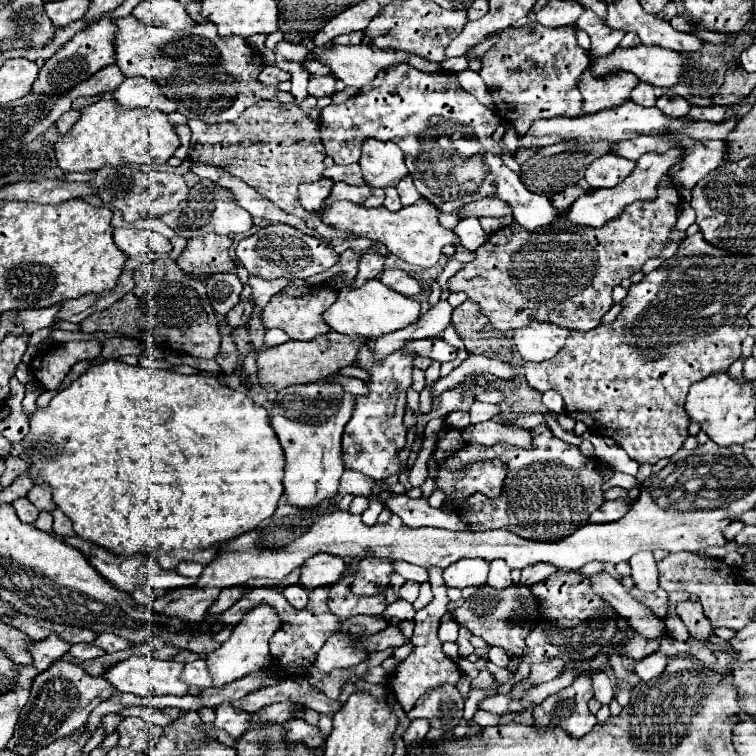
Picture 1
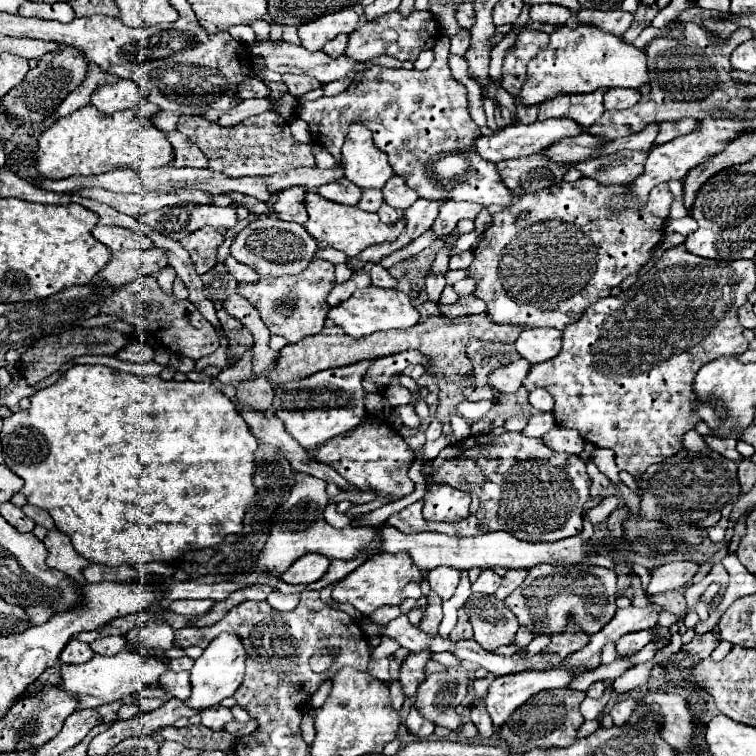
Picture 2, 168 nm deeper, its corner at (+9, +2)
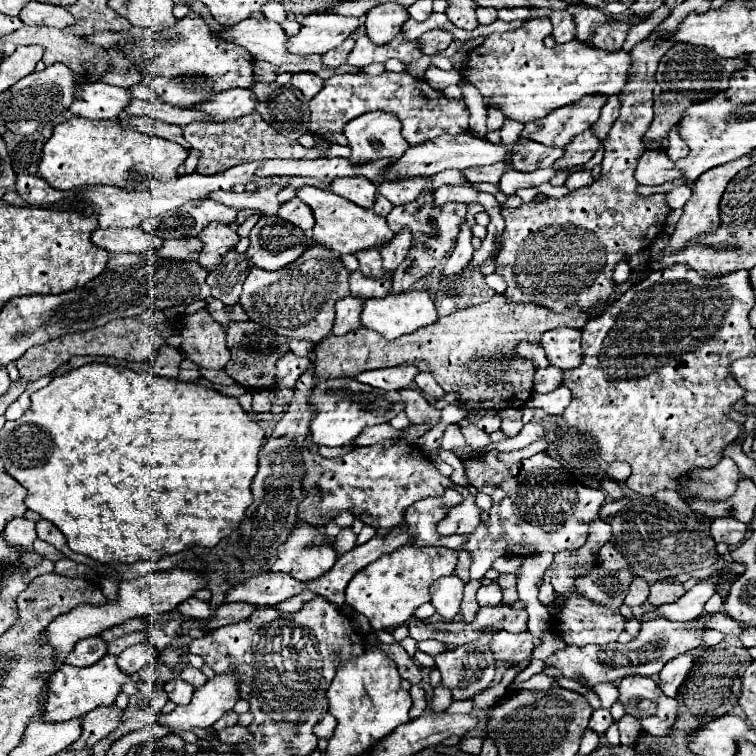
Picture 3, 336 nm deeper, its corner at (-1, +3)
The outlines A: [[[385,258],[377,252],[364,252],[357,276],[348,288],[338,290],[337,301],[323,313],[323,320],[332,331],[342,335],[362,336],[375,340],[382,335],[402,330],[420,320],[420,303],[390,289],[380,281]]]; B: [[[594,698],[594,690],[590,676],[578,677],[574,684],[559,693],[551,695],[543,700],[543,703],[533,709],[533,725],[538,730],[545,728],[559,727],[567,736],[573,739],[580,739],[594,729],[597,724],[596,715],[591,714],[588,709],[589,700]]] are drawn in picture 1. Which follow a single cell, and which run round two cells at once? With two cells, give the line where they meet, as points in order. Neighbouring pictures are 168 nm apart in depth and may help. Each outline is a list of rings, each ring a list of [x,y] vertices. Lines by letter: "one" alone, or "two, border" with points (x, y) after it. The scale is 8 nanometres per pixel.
A: two, border (379, 278), (371, 278), (356, 288), (350, 285)
B: one

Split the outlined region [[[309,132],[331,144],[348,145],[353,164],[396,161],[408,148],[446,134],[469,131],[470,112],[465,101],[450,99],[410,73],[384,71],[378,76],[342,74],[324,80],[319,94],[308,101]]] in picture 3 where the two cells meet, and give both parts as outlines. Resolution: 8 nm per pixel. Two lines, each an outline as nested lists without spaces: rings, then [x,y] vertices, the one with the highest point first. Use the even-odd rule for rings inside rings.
[[[363,71],[355,74],[347,73],[340,76],[332,76],[332,78],[324,80],[320,93],[308,101],[308,106],[309,132],[314,134],[314,137],[320,136],[320,138],[328,140],[331,144],[347,145],[348,140],[344,136],[343,131],[345,124],[357,116],[374,110],[383,110],[384,112],[396,114],[402,125],[401,134],[404,136],[405,141],[408,141],[410,147],[419,145],[421,142],[436,138],[437,136],[446,134],[458,135],[469,131],[470,112],[465,105],[465,101],[456,101],[444,96],[442,91],[432,89],[424,79],[415,78],[406,71],[399,73],[384,71],[378,76],[370,76]]]
[[[383,110],[370,111],[353,118],[343,128],[344,136],[348,140],[347,145],[351,151],[349,160],[353,164],[379,160],[396,161],[405,150],[410,148],[408,141],[405,141],[401,134],[401,130],[402,125],[396,114]]]

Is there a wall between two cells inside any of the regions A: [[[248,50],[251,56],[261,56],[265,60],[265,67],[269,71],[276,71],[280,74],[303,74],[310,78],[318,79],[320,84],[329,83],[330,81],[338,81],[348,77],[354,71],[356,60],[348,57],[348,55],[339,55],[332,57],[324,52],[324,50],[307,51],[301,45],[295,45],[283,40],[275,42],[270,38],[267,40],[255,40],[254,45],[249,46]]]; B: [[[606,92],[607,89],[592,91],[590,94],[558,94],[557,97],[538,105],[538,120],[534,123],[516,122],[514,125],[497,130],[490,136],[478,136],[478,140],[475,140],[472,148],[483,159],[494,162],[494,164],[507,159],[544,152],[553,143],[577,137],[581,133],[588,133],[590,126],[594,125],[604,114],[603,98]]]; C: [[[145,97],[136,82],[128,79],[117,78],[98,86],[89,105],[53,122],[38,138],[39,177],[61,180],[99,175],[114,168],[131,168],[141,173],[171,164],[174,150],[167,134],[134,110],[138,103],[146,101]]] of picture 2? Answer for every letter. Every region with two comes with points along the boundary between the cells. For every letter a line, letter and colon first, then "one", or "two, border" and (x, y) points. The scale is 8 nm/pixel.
A: one
B: two, border (538, 120), (550, 117), (567, 117), (588, 128)
C: two, border (90, 104), (93, 104), (105, 114), (126, 108), (133, 109)

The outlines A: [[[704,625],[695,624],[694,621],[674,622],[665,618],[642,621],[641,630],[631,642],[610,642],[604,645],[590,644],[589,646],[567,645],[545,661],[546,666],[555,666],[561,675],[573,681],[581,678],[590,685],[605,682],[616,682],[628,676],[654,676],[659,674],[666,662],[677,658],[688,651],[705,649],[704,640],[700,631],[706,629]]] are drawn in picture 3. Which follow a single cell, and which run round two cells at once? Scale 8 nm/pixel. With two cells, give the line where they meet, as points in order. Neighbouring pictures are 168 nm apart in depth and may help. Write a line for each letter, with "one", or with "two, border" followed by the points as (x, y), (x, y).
A: one

